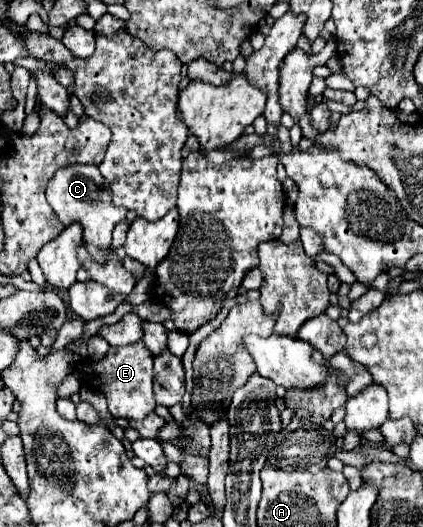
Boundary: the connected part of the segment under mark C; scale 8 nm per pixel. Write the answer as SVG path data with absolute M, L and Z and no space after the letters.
M69 164L57 170L47 184L47 202L53 206L65 226L69 226L71 222L79 222L83 226L83 240L87 242L91 256L97 262L105 262L101 250L109 248L111 232L115 224L125 220L127 210L111 204L111 190L107 188L107 182L101 176L99 168L95 164Z

